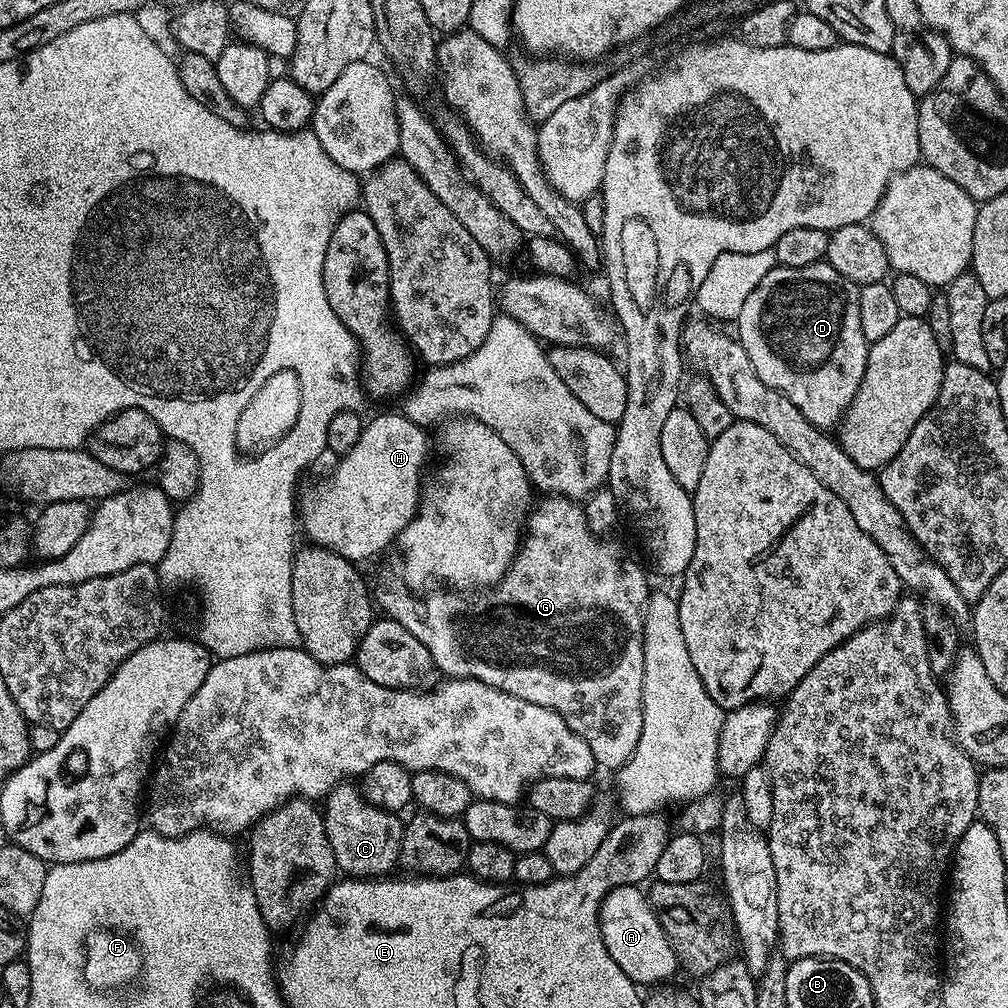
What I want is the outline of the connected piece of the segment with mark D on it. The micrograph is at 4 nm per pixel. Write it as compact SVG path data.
M827 262L797 268L777 266L758 282L758 286L754 286L734 322L735 335L746 350L758 378L790 398L806 422L823 430L832 430L839 425L840 417L866 374L870 341L862 334L862 322L858 319L859 297L857 285L842 278L842 274Z

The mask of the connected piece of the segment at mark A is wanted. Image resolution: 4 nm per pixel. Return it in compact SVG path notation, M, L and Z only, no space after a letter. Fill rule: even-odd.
M647 902L641 904L640 912L601 911L602 938L606 942L606 950L610 950L610 958L618 962L622 974L626 974L626 978L630 978L633 984L660 984L678 972L678 957L672 941L662 930L652 905Z

